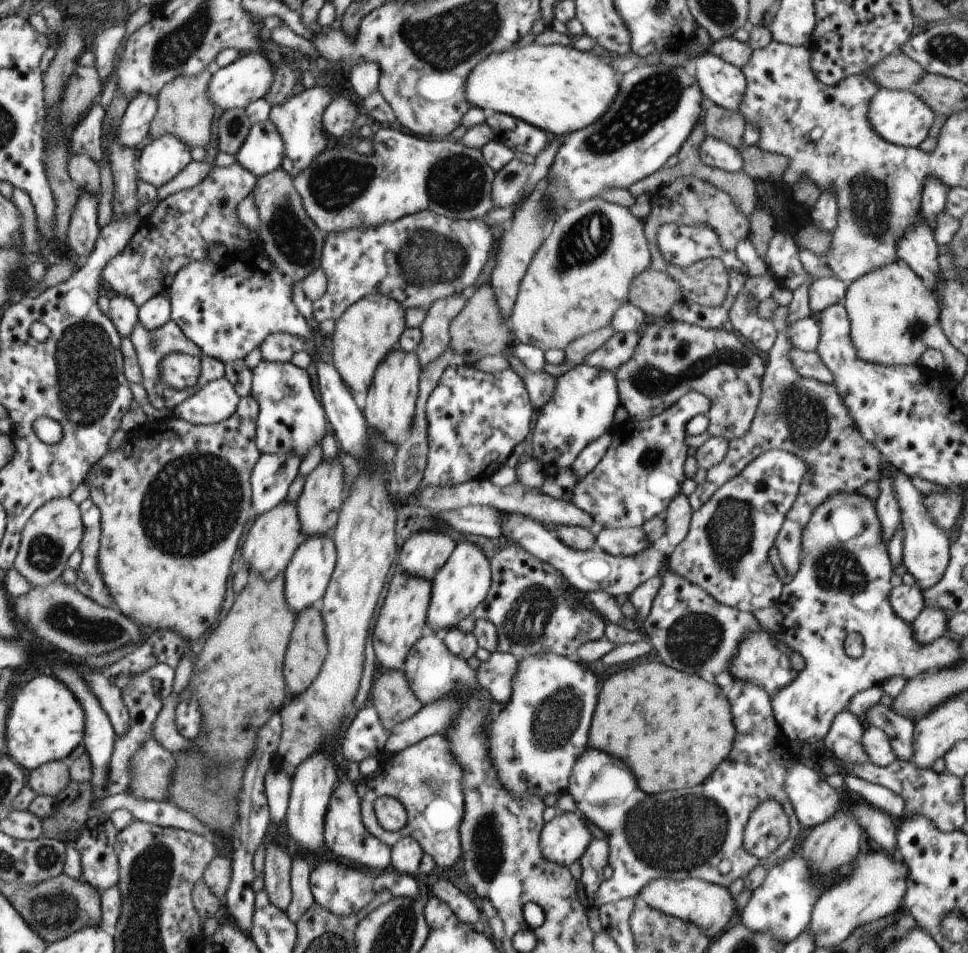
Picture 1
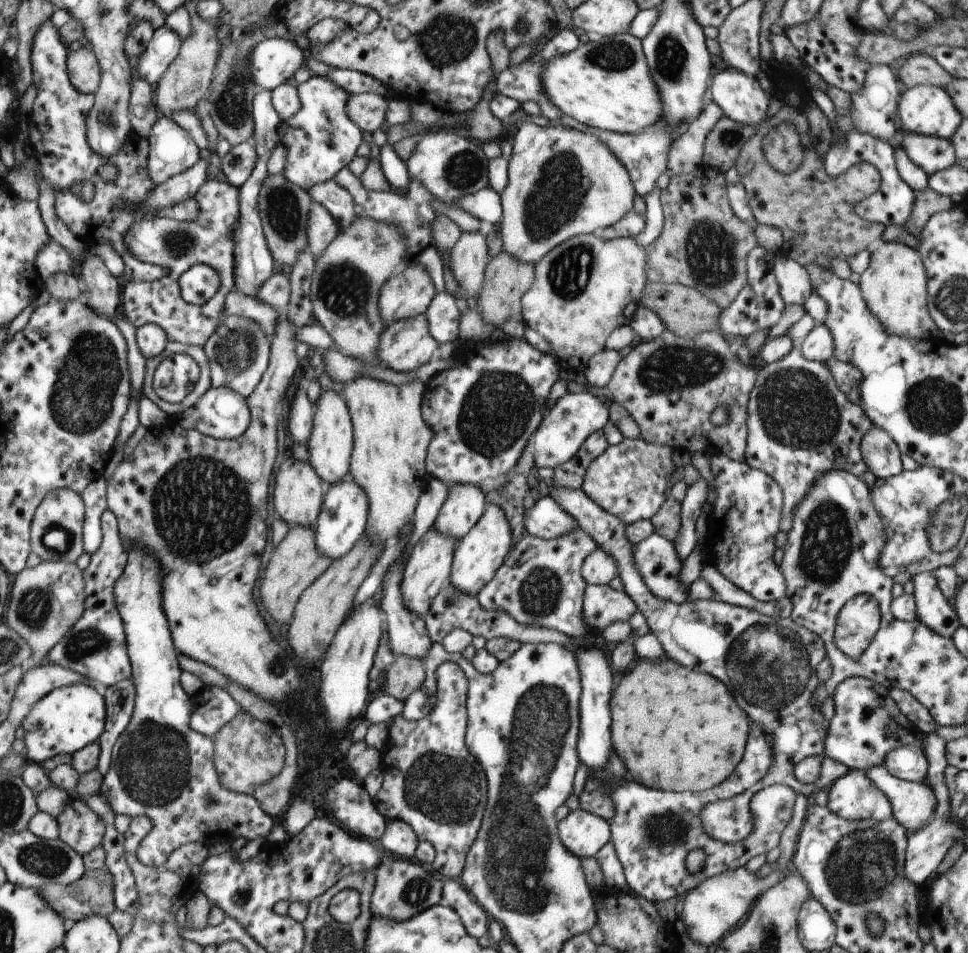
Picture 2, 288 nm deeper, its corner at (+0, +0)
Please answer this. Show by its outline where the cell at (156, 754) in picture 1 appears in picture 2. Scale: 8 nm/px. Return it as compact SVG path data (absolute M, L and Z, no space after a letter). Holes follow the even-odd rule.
M137 550L127 554L127 566L115 582L115 604L119 616L123 620L125 638L127 638L127 656L131 662L131 678L135 680L135 708L129 726L119 736L117 744L113 746L113 756L107 774L103 776L101 794L105 794L107 804L113 808L115 816L143 816L153 828L147 828L145 838L137 846L137 860L147 868L163 866L169 856L183 844L205 844L207 848L215 844L229 844L235 836L243 836L249 842L259 840L269 842L269 832L275 826L275 820L267 816L253 796L243 792L231 792L221 786L219 774L213 762L213 740L191 730L191 698L181 690L179 676L179 660L177 652L171 642L169 624L165 620L165 612L161 606L161 566L153 556L145 556L145 552Z

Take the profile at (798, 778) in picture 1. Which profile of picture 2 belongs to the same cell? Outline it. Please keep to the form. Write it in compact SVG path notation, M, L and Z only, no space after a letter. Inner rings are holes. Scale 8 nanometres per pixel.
M849 770L845 776L841 776L839 780L835 780L827 788L827 804L825 804L825 808L829 812L845 818L845 820L851 820L851 822L875 820L875 822L881 824L881 822L893 818L891 802L885 798L885 794L861 770Z

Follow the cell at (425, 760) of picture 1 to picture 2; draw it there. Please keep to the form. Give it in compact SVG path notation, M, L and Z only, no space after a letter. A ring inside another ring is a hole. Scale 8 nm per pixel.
M441 664L437 668L437 694L435 704L429 716L407 722L405 718L397 716L389 728L389 742L387 748L381 750L381 772L383 784L373 798L373 806L377 812L387 820L401 820L411 826L419 842L429 842L435 848L435 860L431 864L431 872L439 874L443 880L453 880L461 876L465 858L477 832L481 830L483 812L485 812L485 788L487 778L483 774L481 764L465 746L465 730L467 730L467 678L457 664Z

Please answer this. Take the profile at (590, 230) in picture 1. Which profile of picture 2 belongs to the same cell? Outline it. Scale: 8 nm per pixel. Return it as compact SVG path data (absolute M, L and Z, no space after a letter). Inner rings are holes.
M597 230L589 236L575 236L555 246L543 260L533 266L533 284L521 296L521 324L535 330L547 340L547 344L559 356L561 366L581 372L589 358L605 348L609 334L621 326L627 326L641 306L643 288L647 278L647 250L635 242L635 238L607 240Z

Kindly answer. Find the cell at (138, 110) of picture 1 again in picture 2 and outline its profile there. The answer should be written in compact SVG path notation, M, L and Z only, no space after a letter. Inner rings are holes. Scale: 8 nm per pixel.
M165 24L161 28L155 28L153 38L135 60L135 76L155 88L157 80L165 74L167 66L179 54L179 48L181 40L175 32L165 28Z

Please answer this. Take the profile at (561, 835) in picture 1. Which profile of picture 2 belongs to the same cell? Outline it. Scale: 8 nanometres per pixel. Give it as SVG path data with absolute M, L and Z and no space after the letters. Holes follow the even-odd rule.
M577 808L557 824L557 834L571 854L585 860L593 858L611 840L611 826L607 820Z

